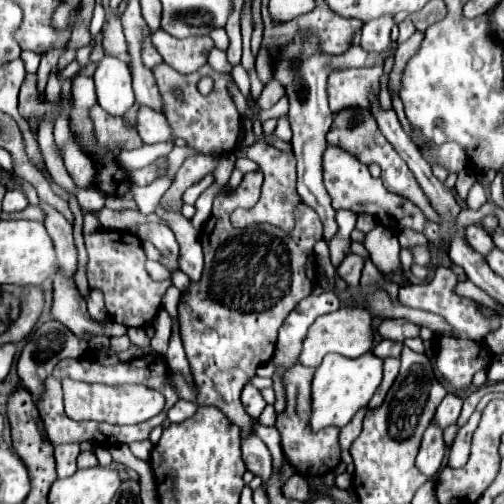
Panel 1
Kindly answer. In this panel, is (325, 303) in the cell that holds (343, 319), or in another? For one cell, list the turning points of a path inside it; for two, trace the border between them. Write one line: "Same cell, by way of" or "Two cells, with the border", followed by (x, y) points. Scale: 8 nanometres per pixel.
Two cells, with the border (298, 363), (301, 345), (308, 328), (315, 322), (317, 317), (331, 314), (341, 307)

